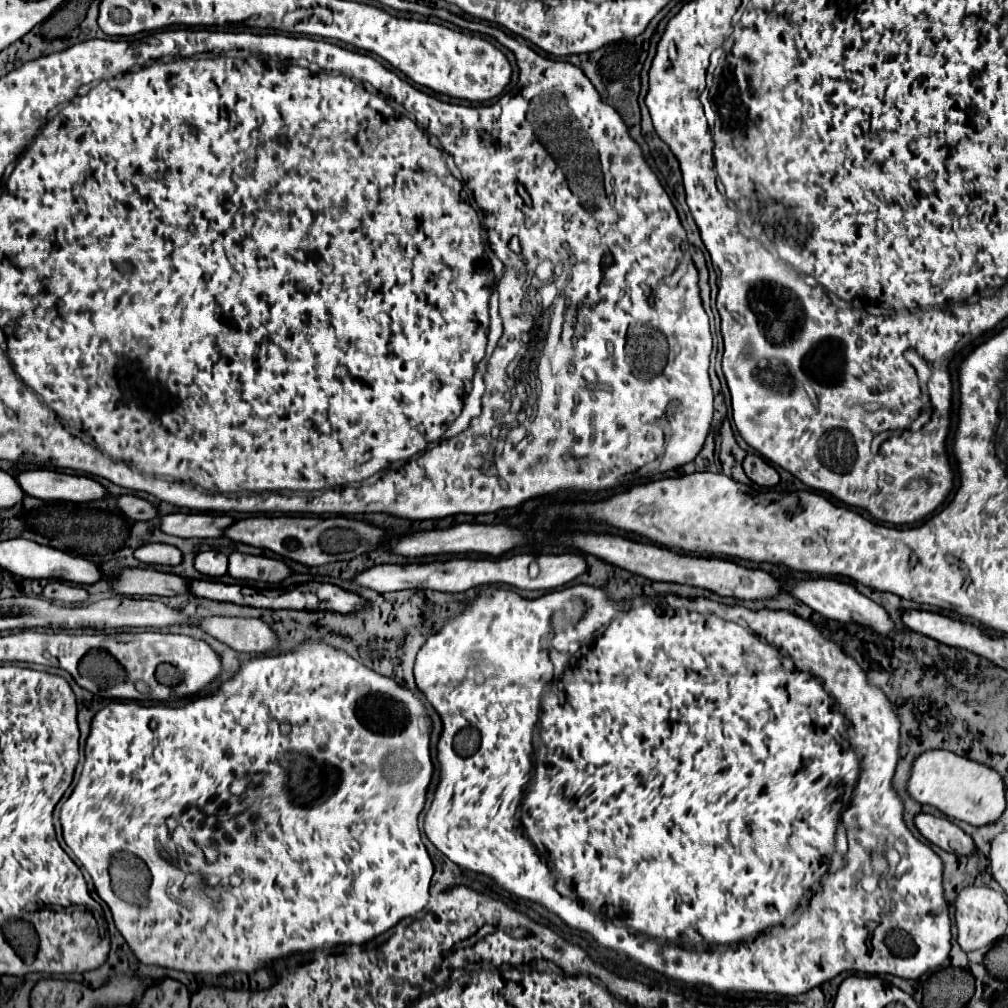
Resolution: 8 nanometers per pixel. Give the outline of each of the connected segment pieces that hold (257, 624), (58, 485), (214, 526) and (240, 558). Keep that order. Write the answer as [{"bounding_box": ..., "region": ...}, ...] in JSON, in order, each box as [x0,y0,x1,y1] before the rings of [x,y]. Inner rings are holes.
[{"bounding_box":[199,618,277,652],"region":[[[207,618],[199,626],[237,652],[265,652],[277,642],[273,630],[257,618]]]},{"bounding_box":[15,470,105,502],"region":[[[25,470],[15,476],[21,490],[41,500],[91,502],[105,496],[105,488],[87,476],[63,474],[55,470]]]},{"bounding_box":[161,514,233,538],"region":[[[167,514],[161,516],[161,530],[179,538],[219,538],[233,518],[227,514]]]},{"bounding_box":[229,552,291,582],"region":[[[233,552],[229,554],[229,576],[237,580],[263,580],[263,582],[281,582],[291,570],[285,562],[267,556],[251,556]]]}]

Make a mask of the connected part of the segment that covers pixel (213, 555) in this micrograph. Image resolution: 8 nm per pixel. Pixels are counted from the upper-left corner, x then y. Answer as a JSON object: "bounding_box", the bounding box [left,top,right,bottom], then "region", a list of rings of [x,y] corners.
{"bounding_box":[195,550,227,578],"region":[[[215,550],[201,552],[195,558],[195,568],[205,576],[219,578],[227,572],[227,556],[221,554],[221,552],[215,552]]]}

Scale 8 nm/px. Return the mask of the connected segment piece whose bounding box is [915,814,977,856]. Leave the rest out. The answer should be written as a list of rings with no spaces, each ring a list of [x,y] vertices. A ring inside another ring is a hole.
[[[917,814],[915,826],[929,842],[939,846],[941,850],[949,852],[949,842],[951,840],[959,840],[963,844],[963,854],[965,856],[971,856],[977,850],[973,838],[967,836],[957,824],[953,824],[947,818],[937,818],[933,814]]]

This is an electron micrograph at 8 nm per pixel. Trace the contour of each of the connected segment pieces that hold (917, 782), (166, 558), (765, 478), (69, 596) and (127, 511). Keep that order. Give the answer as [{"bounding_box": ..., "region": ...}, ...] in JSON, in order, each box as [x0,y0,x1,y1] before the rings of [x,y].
[{"bounding_box":[907,750,1007,826],"region":[[[929,750],[919,756],[911,768],[911,780],[907,790],[917,802],[935,806],[949,818],[963,820],[971,826],[987,826],[997,822],[1007,804],[1005,784],[999,772],[947,750]]]},{"bounding_box":[135,544,181,564],"region":[[[145,544],[135,550],[135,558],[143,564],[181,564],[181,552],[169,544]]]},{"bounding_box":[743,454,779,488],"region":[[[747,454],[745,462],[743,462],[743,470],[755,484],[759,484],[763,488],[771,488],[779,482],[777,470],[757,454]]]},{"bounding_box":[43,582,89,604],"region":[[[49,582],[43,588],[43,596],[47,600],[57,600],[63,604],[81,604],[89,598],[89,592],[81,586],[67,586],[61,582]]]},{"bounding_box":[117,494,157,520],"region":[[[133,494],[117,496],[117,506],[129,520],[151,520],[157,516],[157,510],[147,500]]]}]

